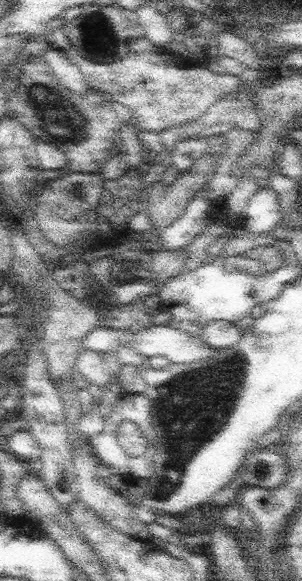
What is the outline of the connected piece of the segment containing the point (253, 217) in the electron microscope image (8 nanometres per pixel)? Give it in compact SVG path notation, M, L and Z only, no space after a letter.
M268 184L249 201L246 211L239 217L239 223L254 234L262 234L272 232L282 219L283 211L278 193Z

